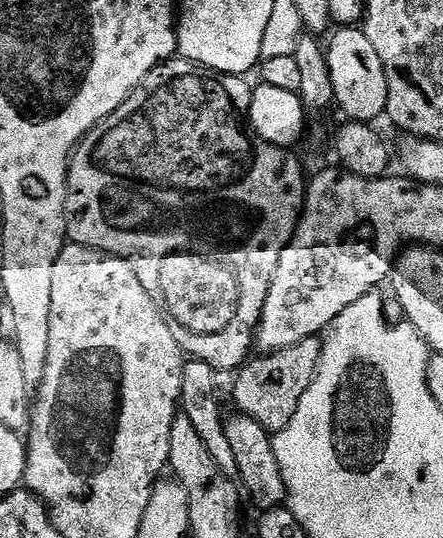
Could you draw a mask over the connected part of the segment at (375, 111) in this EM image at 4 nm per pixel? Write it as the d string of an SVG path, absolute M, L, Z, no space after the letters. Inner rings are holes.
M342 25L337 30L329 36L330 47L328 43L325 48L328 73L332 77L334 103L346 114L347 120L373 124L374 119L386 115L388 105L388 77L384 73L384 65L376 54L372 41L368 41L365 30L354 25Z

